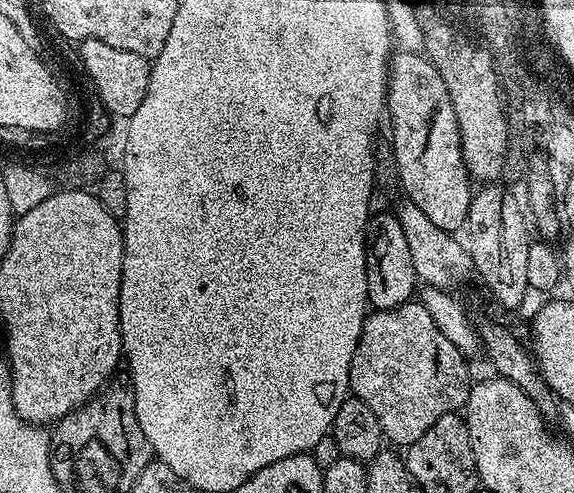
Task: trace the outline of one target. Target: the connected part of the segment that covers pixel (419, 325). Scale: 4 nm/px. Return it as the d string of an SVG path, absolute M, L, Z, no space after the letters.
M419 302L369 311L350 362L351 395L370 406L378 418L383 439L407 446L418 442L442 414L460 412L467 405L473 381L468 380L469 361L438 330L430 310Z

